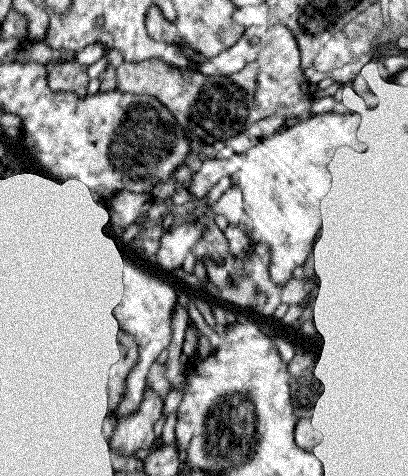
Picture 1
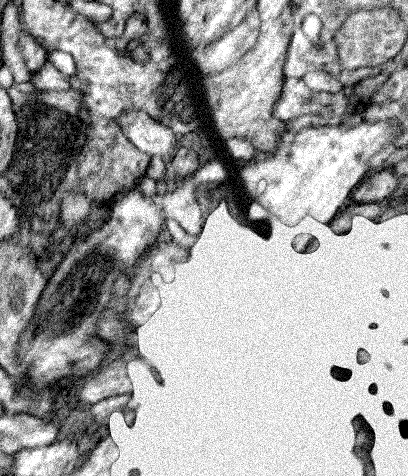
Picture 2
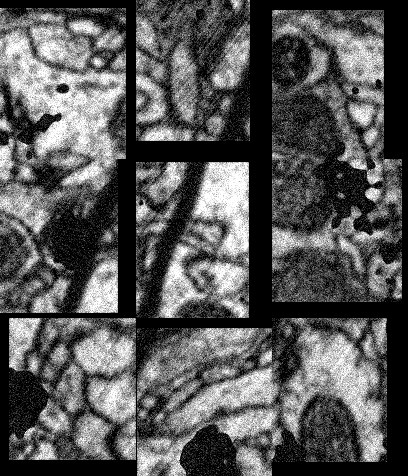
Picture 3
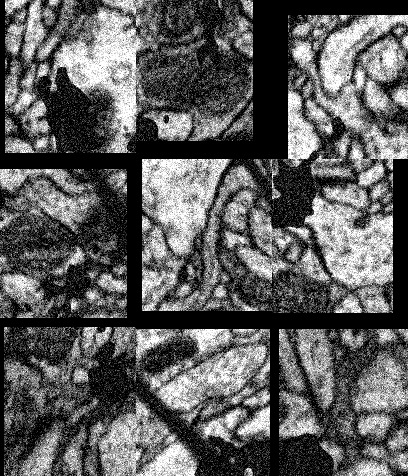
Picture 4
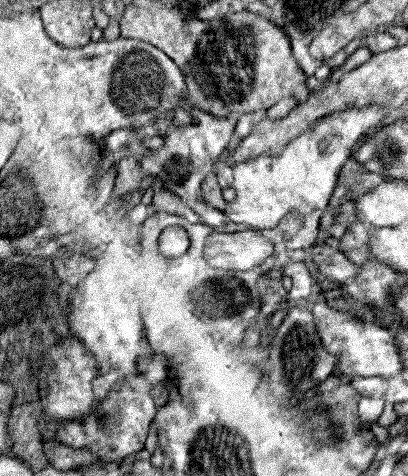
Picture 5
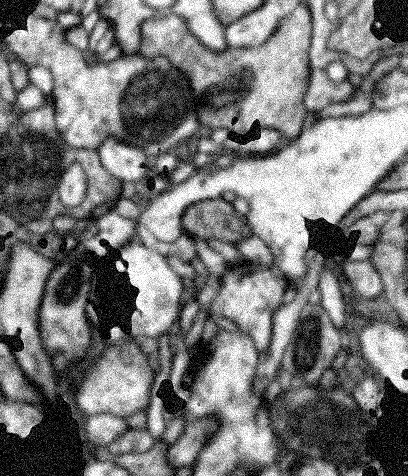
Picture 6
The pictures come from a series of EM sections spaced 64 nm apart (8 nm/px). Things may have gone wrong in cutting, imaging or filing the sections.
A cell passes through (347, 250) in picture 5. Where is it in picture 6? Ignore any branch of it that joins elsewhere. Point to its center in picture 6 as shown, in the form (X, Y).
(387, 255)

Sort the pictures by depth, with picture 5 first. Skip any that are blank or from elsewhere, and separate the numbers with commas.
5, 3, 1, 4, 6, 2

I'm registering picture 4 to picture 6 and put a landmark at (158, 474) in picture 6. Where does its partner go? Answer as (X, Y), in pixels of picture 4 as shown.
(20, 136)

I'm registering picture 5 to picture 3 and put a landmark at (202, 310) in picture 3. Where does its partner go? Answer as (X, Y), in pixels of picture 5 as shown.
(217, 286)

